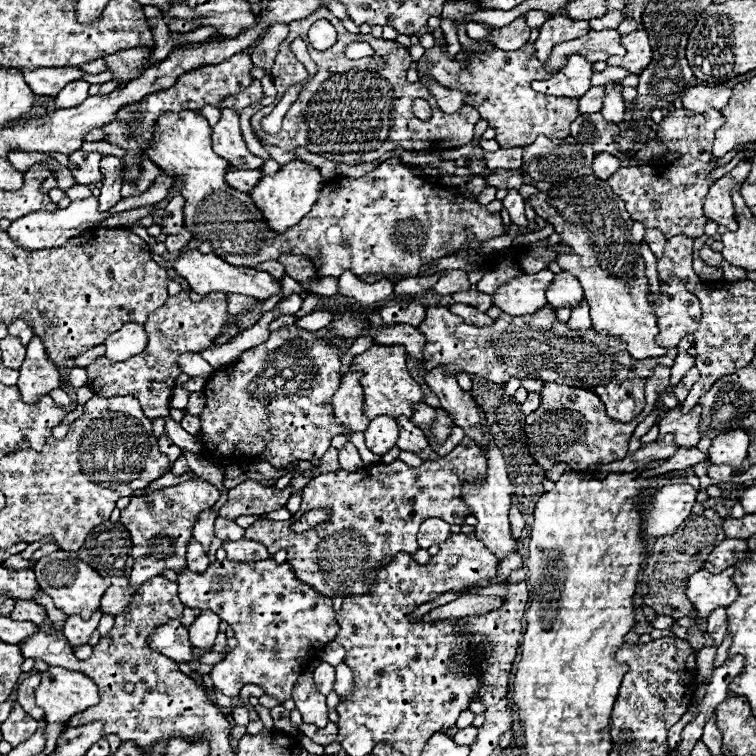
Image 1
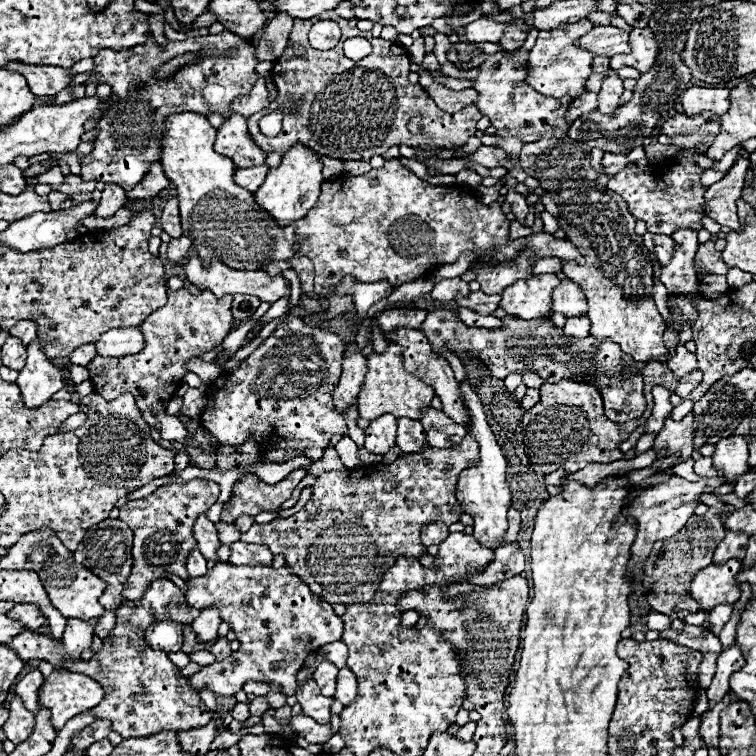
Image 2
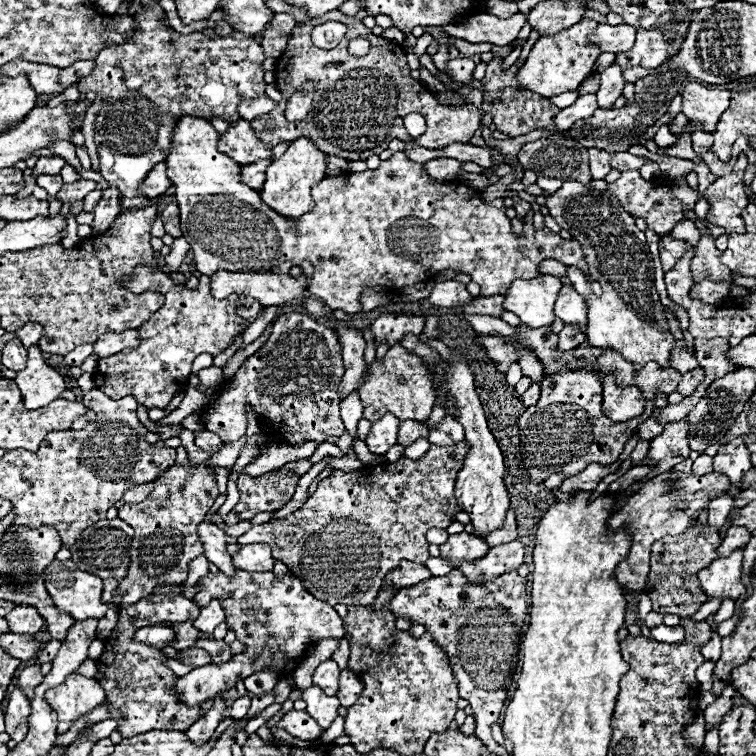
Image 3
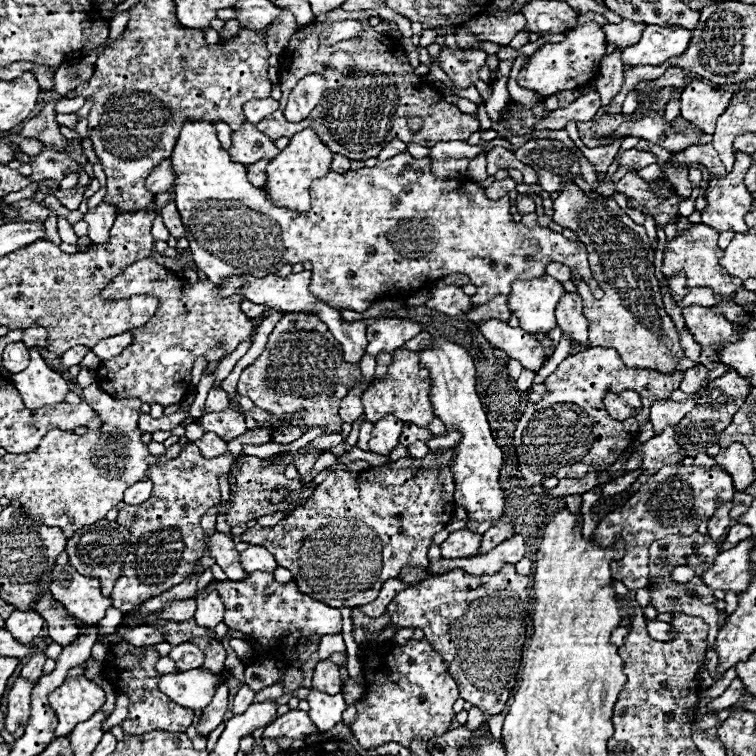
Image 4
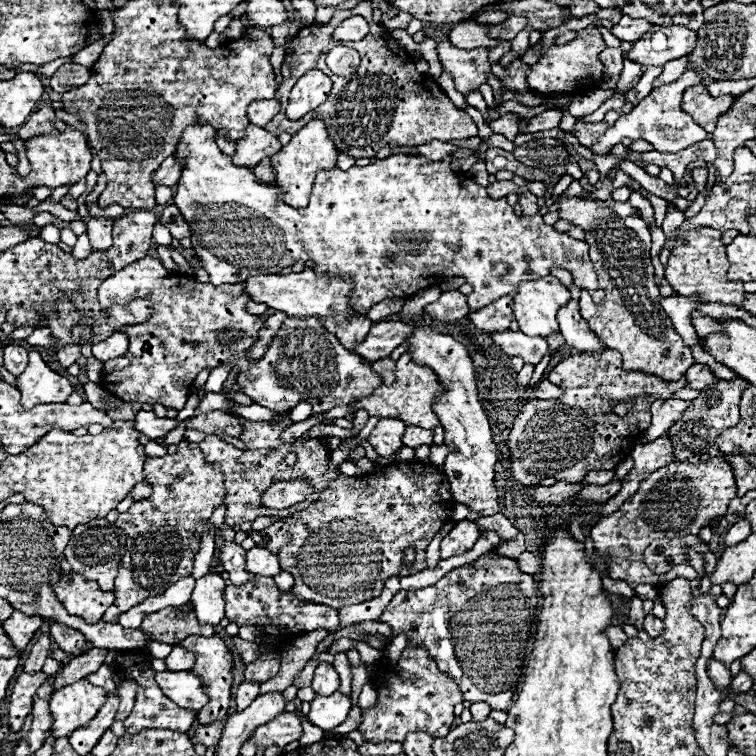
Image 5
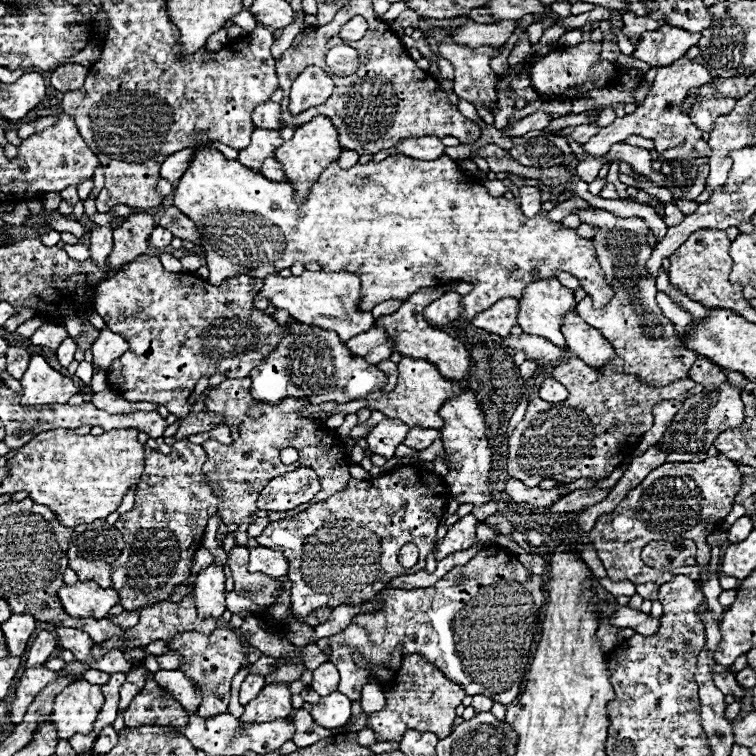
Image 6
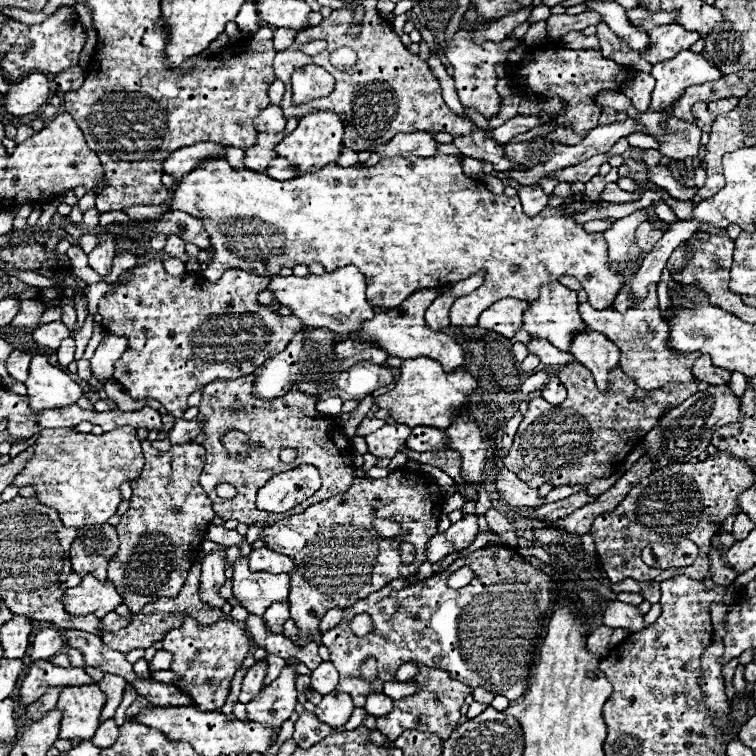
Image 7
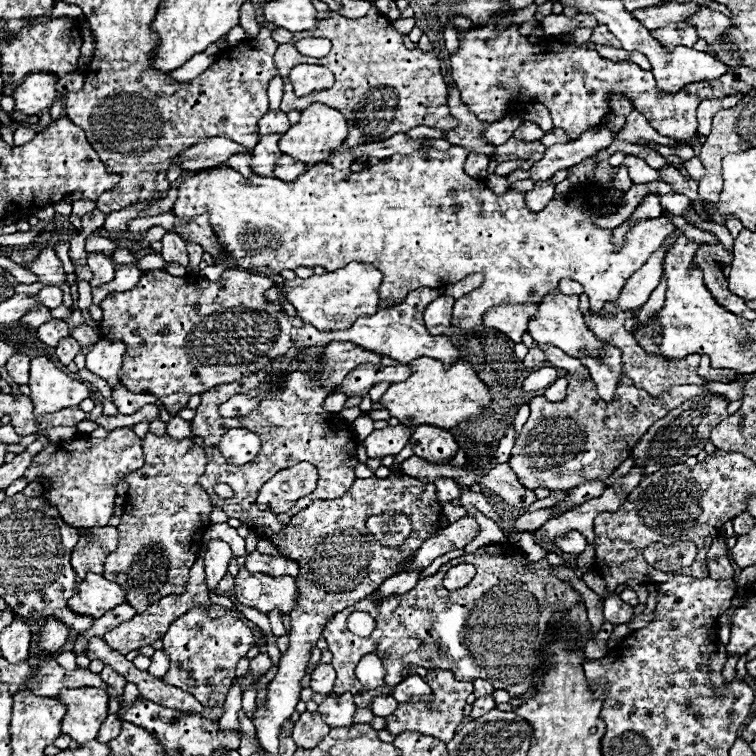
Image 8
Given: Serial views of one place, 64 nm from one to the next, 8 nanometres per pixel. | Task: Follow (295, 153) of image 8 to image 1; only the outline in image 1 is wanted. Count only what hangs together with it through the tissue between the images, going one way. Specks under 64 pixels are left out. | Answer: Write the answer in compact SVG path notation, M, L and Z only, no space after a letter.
M292 160L284 164L274 176L264 176L264 180L260 180L260 184L250 192L250 196L266 218L268 226L274 232L284 232L290 226L296 226L310 212L312 204L316 204L318 200L322 186L324 178L320 176L320 170L316 166L306 164L302 160Z

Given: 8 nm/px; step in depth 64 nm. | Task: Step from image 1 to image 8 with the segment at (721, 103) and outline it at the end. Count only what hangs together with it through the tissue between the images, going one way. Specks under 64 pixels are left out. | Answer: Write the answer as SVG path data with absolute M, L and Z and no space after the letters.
M734 94L734 96L724 96L724 98L712 98L712 100L702 100L698 104L698 134L706 136L710 132L710 120L716 112L724 110L724 108L734 108L740 102L742 94Z

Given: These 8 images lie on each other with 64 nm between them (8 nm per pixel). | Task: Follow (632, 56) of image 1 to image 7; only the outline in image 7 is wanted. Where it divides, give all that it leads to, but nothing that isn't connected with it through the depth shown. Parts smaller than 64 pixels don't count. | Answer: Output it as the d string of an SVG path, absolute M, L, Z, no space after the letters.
M680 24L658 26L654 30L648 30L648 36L650 36L650 52L642 56L650 64L654 64L654 60L668 60L676 56L680 48L690 48L700 38L698 32L690 32Z

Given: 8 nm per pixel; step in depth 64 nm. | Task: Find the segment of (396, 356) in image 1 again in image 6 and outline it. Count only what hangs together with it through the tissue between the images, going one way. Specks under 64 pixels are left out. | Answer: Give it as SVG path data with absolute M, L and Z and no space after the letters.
M402 358L402 362L398 364L398 384L392 392L374 392L368 398L355 400L346 404L339 404L331 413L318 412L311 414L310 418L314 421L324 423L330 416L344 412L346 415L355 413L361 408L370 408L370 410L380 410L382 414L386 414L388 418L396 418L402 420L404 424L412 426L422 426L422 428L442 428L444 420L438 414L440 408L444 406L446 400L452 400L456 396L460 396L464 392L460 382L452 382L448 378L444 378L438 368L434 364L428 364L426 360L412 360L412 358Z

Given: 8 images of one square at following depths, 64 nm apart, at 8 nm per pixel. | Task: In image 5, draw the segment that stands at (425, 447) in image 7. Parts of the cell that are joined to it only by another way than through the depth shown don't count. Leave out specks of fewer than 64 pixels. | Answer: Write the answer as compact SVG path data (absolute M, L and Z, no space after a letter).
M408 426L404 432L404 446L408 448L420 448L420 446L430 446L434 438L434 430L424 430L418 426Z

